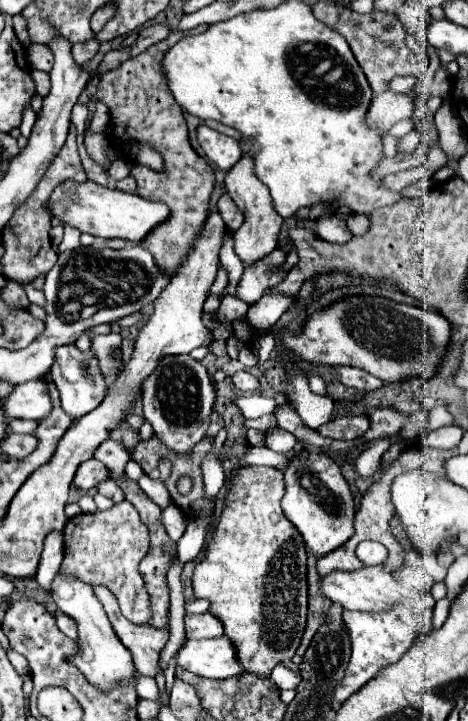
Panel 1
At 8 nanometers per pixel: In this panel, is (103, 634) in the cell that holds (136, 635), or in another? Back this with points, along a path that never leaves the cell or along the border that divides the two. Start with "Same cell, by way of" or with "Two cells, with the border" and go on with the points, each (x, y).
Two cells, with the border (93, 587), (97, 599), (103, 604), (114, 632), (116, 632), (118, 638), (131, 652), (134, 666), (139, 675)

